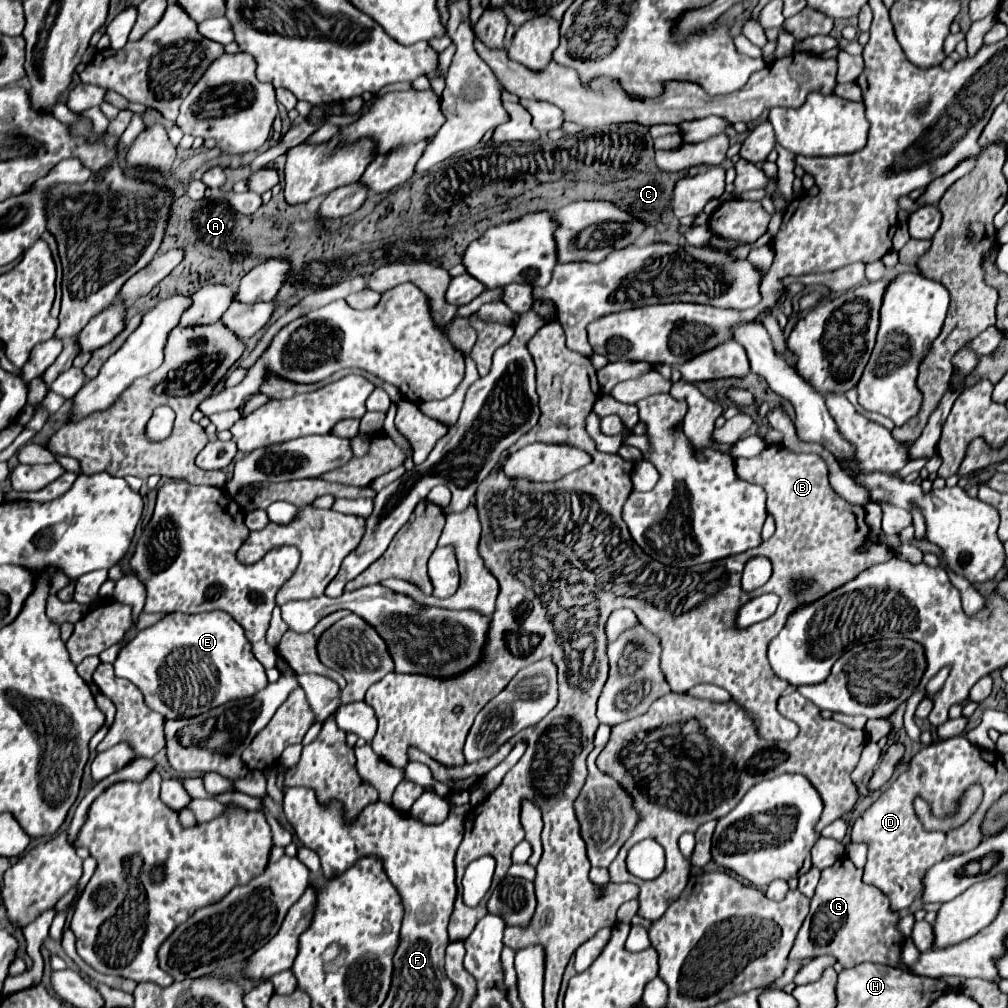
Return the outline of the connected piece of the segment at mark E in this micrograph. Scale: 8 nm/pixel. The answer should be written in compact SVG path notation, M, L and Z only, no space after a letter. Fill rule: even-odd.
M221 610L205 612L205 614L183 614L183 612L171 612L171 614L167 614L165 618L161 618L161 620L155 622L153 626L149 626L149 628L137 632L137 636L135 636L131 642L127 642L127 644L119 650L119 656L117 656L117 660L115 660L113 666L115 666L115 674L117 674L119 678L127 678L129 682L133 682L133 684L143 692L145 704L147 704L151 710L159 712L159 714L165 716L165 718L173 718L173 720L175 720L175 718L191 718L191 716L203 714L203 712L207 712L207 710L211 710L211 708L217 708L217 706L221 706L221 704L225 704L225 702L229 702L229 700L235 700L235 698L255 696L257 692L265 690L267 684L269 684L269 682L267 682L265 668L263 668L261 662L253 656L253 652L251 652L251 642L247 640L247 636L245 636L241 624L235 624L235 618L229 616L227 612L221 612Z

